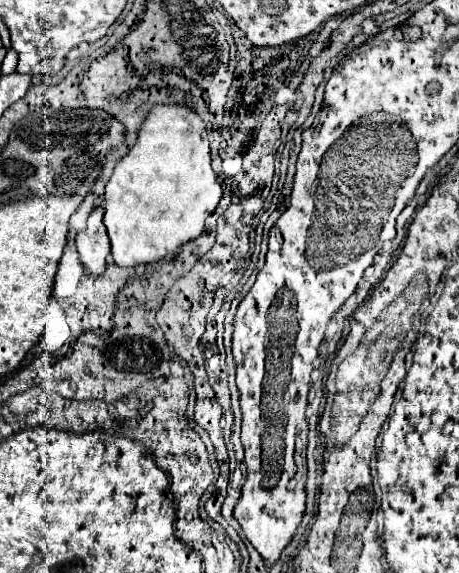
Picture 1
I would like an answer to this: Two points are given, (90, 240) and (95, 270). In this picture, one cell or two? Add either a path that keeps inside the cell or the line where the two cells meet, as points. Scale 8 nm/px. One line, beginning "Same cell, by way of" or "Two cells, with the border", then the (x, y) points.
Same cell, by way of (92, 258)

